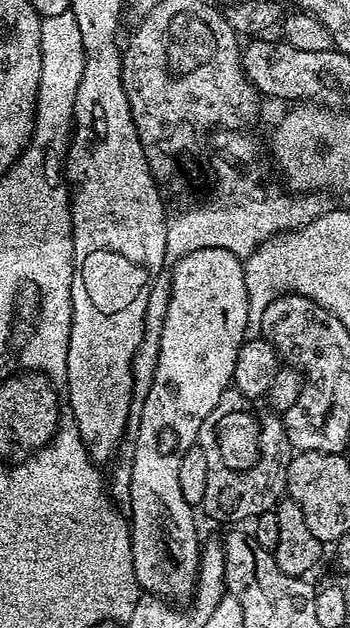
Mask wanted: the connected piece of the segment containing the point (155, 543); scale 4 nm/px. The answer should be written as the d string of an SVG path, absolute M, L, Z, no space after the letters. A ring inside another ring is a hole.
M206 247L202 251L192 251L190 255L175 258L173 265L176 266L172 273L170 269L172 286L166 307L166 319L162 323L158 367L154 367L154 379L146 395L146 403L140 406L140 422L132 445L130 528L132 566L141 590L161 599L188 599L196 588L202 537L196 534L193 506L186 503L178 484L178 463L182 455L186 455L186 451L190 451L190 447L197 444L206 415L210 415L210 411L218 407L224 393L232 385L234 359L238 359L238 351L249 336L248 300L244 262L230 251L222 251L222 247Z

